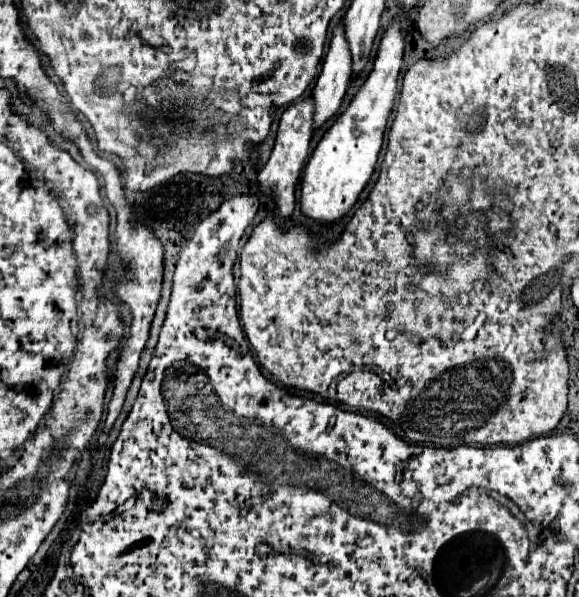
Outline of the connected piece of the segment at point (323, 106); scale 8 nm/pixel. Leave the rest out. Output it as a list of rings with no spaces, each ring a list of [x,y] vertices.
[[[337,24],[321,74],[317,76],[317,84],[311,94],[315,104],[313,128],[321,128],[327,120],[331,120],[337,114],[349,82],[351,82],[351,52],[345,42],[343,24]]]

